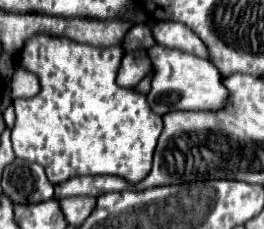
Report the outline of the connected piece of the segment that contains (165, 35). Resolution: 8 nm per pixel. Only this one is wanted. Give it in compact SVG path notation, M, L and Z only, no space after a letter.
M156 22L156 24L152 24L152 34L154 34L154 40L162 46L176 48L176 50L194 54L198 58L210 60L210 54L208 54L208 48L204 46L204 42L192 30L188 30L188 26L184 26L184 24Z

